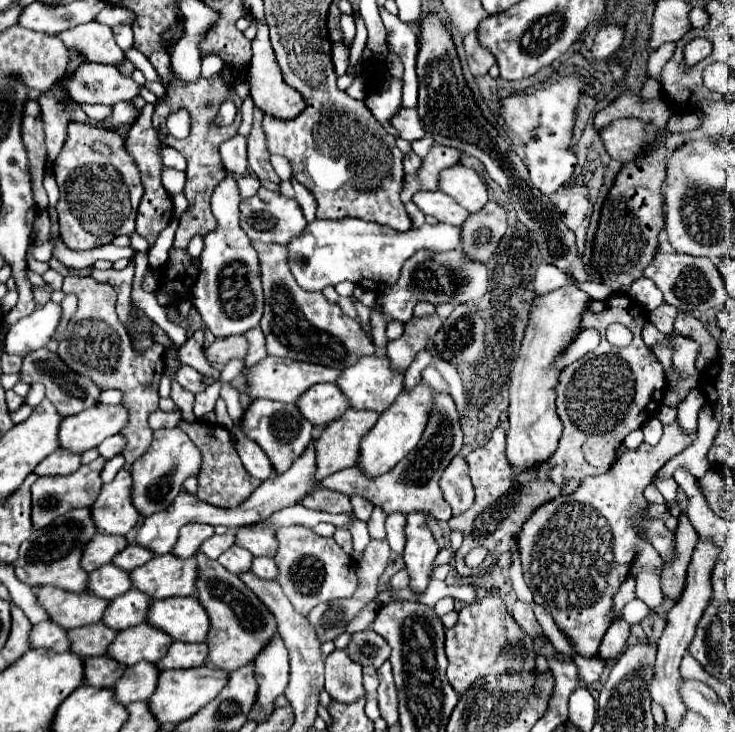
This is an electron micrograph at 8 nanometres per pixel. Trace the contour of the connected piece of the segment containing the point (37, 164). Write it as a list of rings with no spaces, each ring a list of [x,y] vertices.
[[[37,101],[25,103],[23,117],[21,117],[21,139],[29,155],[29,173],[33,185],[33,197],[39,207],[47,207],[47,193],[43,189],[43,175],[45,175],[45,133],[39,119],[39,105]]]

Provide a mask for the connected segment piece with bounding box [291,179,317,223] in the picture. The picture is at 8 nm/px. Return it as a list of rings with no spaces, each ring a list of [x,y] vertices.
[[[295,179],[291,181],[293,183],[293,187],[295,187],[295,201],[297,201],[297,205],[301,207],[301,211],[303,211],[303,215],[305,215],[305,219],[311,223],[311,221],[315,221],[315,209],[317,209],[317,203],[315,203],[315,199],[311,197],[311,193],[307,191],[307,189],[303,189],[301,187],[301,183],[297,183]]]

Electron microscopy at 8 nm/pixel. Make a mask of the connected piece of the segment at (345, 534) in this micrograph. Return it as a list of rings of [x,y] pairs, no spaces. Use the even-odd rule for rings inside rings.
[[[337,527],[337,529],[335,529],[333,539],[343,547],[343,551],[345,551],[345,553],[351,553],[351,551],[353,551],[353,547],[351,547],[351,533],[349,533],[347,529]]]

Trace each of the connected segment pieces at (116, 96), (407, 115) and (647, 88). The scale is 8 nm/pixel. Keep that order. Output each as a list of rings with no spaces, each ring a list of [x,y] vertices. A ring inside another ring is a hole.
[[[97,63],[81,65],[67,83],[67,91],[77,103],[115,105],[117,101],[135,99],[139,89],[131,77],[121,75],[115,67]]]
[[[401,105],[399,111],[391,117],[391,125],[395,127],[395,131],[399,133],[401,139],[415,141],[415,139],[425,137],[425,129],[423,129],[423,123],[417,115],[417,107],[407,109],[407,107]]]
[[[647,77],[647,79],[642,82],[640,95],[643,100],[649,100],[653,99],[653,97],[659,97],[659,95],[661,95],[661,87],[659,87],[659,83],[657,83],[655,79]]]

